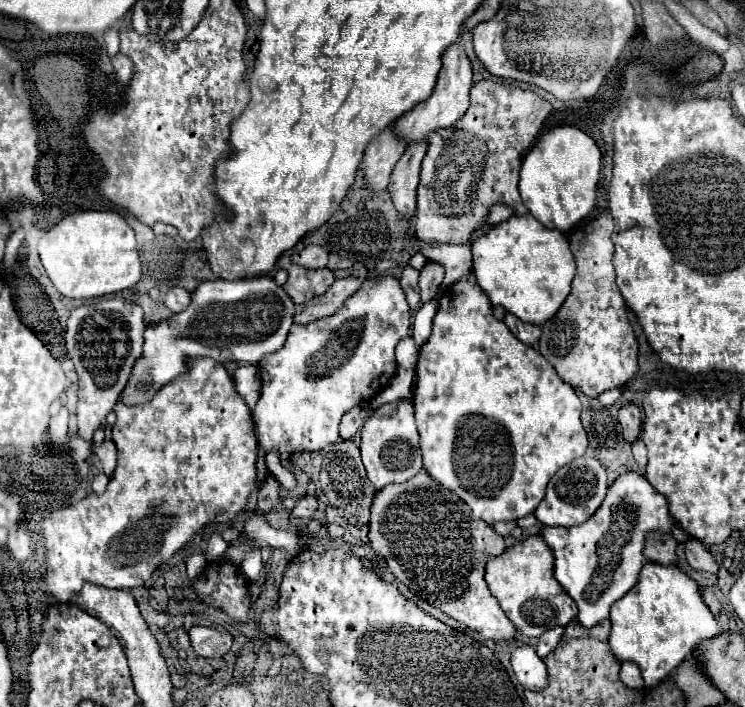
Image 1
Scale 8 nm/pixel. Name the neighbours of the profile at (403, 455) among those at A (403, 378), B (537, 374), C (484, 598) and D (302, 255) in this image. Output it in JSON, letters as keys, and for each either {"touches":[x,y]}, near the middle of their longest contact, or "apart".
{"A":{"touches":[393,404]},"B":{"touches":[419,435]},"C":{"touches":[400,482]},"D":"apart"}

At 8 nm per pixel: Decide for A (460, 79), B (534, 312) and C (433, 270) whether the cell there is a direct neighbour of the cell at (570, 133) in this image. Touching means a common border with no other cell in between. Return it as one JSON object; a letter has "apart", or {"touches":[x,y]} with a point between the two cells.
{"A":"apart","B":{"touches":[543,224]},"C":"apart"}

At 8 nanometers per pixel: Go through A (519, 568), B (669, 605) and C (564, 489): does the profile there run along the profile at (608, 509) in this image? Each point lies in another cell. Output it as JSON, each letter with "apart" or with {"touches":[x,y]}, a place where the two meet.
{"A":{"touches":[557,579]},"B":{"touches":[629,590]},"C":{"touches":[584,521]}}

